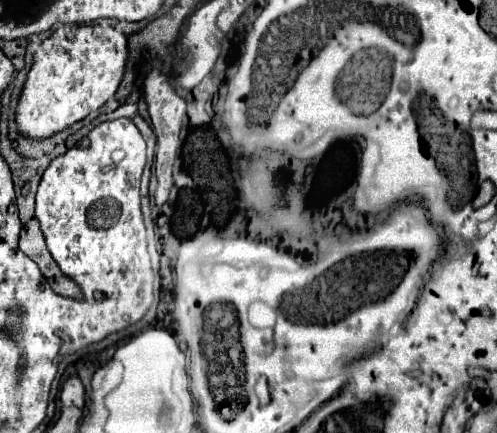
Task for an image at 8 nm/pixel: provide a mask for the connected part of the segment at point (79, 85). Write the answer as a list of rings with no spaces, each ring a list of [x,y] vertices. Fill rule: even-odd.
[[[100,23],[60,25],[34,55],[34,65],[28,73],[28,79],[16,109],[18,131],[31,139],[44,139],[64,127],[70,127],[76,121],[82,121],[92,111],[100,109],[116,93],[124,75],[126,57],[128,57],[126,35],[110,25],[100,25]]]

